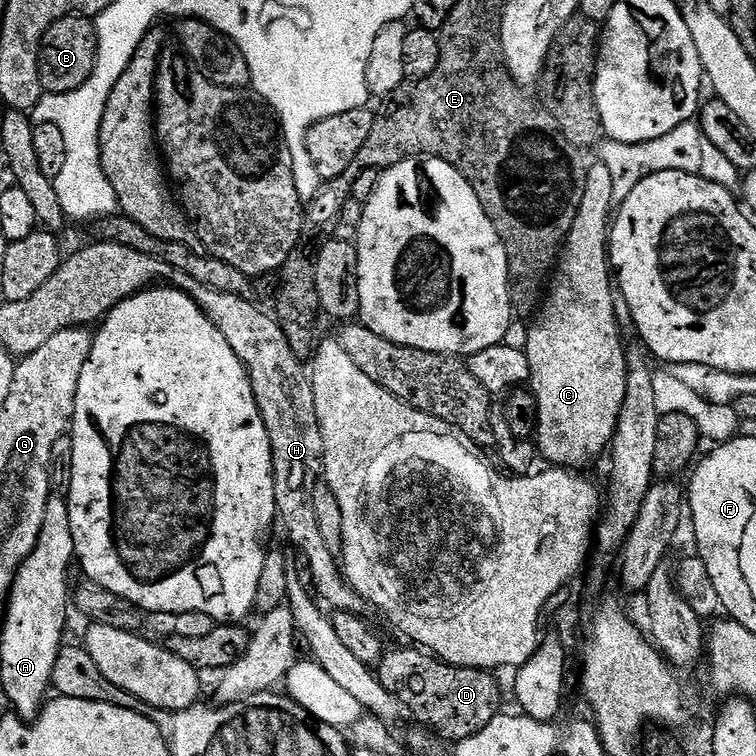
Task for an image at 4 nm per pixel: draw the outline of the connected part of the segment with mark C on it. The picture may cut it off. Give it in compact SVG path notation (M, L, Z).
M601 162L589 163L587 170L586 186L574 226L570 226L570 234L564 239L558 267L551 277L552 289L549 292L547 289L546 299L531 321L526 349L532 371L530 391L536 397L535 447L541 457L548 459L549 465L569 470L583 469L583 464L609 451L622 402L626 402L628 381L628 352L620 337L620 324L616 321L618 300L614 295L614 276L608 255L608 233L614 216L613 179Z

